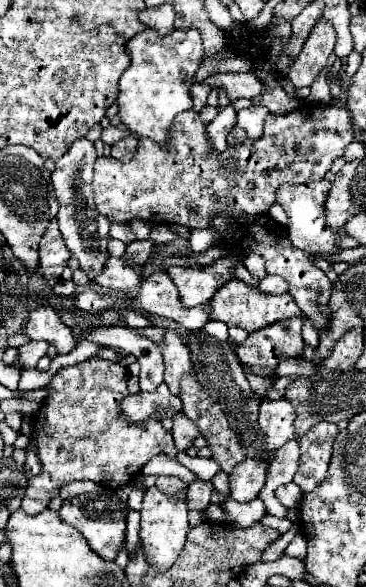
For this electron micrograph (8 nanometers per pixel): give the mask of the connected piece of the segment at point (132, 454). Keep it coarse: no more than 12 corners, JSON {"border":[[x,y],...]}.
{"border":[[61,368],[29,416],[43,472],[21,502],[59,488],[131,484],[175,454],[159,420],[123,416],[127,368]]}

